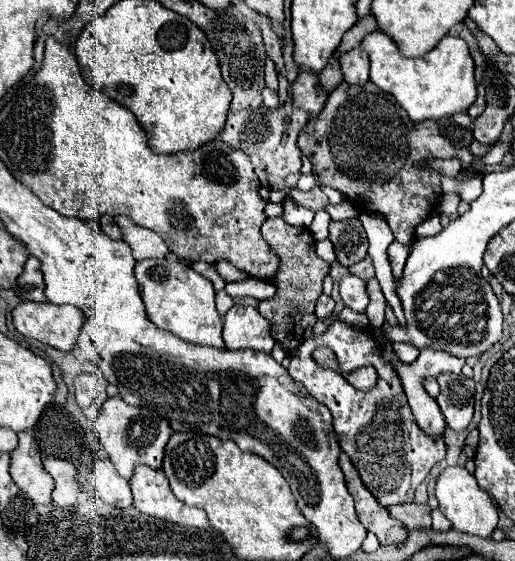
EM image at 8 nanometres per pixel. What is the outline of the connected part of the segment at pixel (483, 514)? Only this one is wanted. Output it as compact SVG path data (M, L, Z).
M462 466L446 468L440 474L440 478L436 482L436 498L440 502L442 514L452 522L452 528L458 530L458 532L488 538L488 536L492 536L492 532L498 526L498 508L494 504L494 500L490 498L488 492L484 492L478 486L476 478Z

